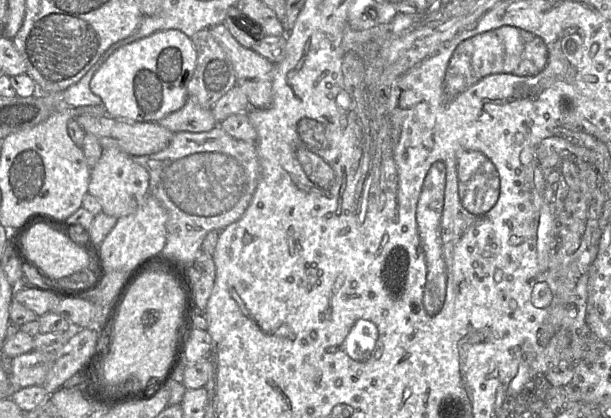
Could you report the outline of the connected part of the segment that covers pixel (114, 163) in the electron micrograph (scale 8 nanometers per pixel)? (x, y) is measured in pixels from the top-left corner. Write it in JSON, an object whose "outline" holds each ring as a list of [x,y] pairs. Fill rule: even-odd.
{"outline":[[[103,148],[97,164],[90,170],[88,192],[102,206],[102,212],[121,218],[135,212],[149,194],[149,174],[132,156],[118,148]]]}

